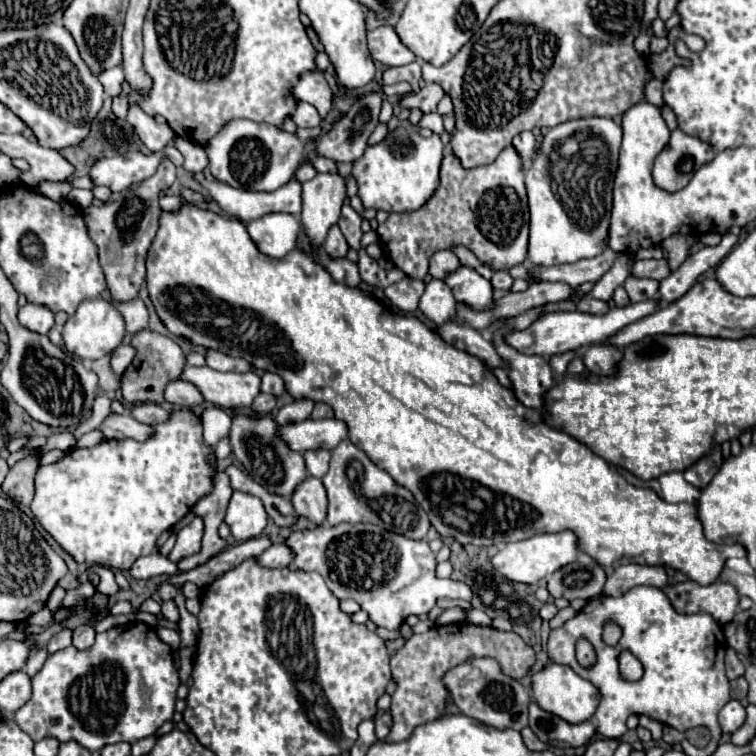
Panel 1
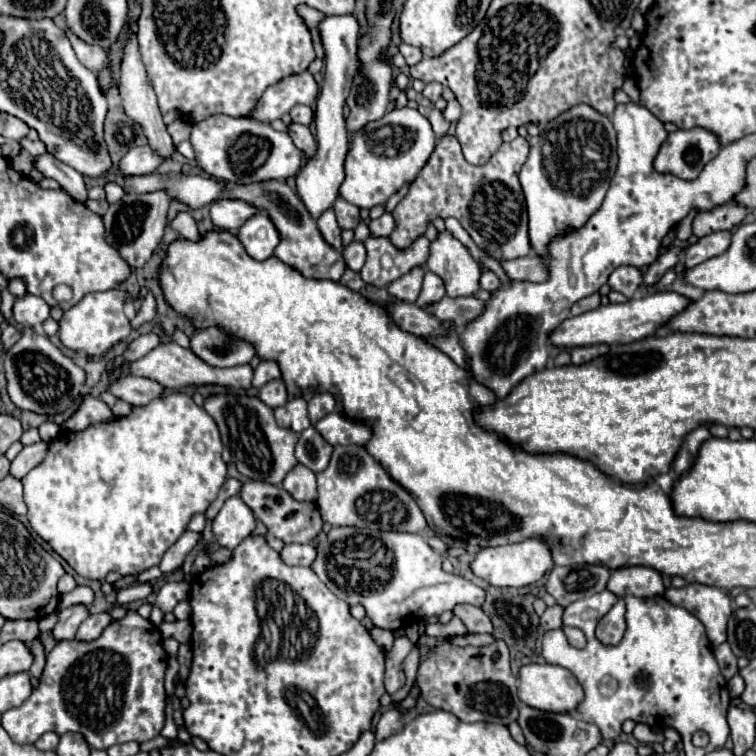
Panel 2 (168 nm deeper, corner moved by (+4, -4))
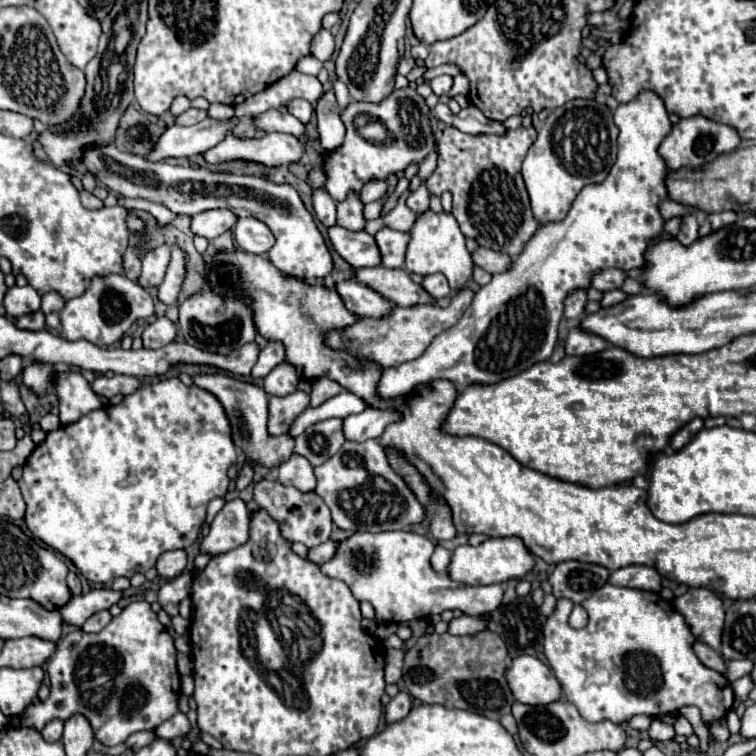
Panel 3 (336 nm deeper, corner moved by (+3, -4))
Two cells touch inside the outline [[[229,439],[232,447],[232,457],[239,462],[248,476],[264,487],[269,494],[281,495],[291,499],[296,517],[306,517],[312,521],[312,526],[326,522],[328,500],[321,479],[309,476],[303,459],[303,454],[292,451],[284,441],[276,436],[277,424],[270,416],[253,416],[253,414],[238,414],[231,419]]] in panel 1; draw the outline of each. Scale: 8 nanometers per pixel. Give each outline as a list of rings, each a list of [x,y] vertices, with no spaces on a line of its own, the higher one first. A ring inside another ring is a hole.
[[[238,414],[231,421],[229,439],[232,445],[232,457],[239,462],[248,476],[264,487],[265,491],[269,491],[269,494],[291,499],[300,483],[309,476],[303,454],[292,451],[284,441],[277,438],[277,424],[270,416]]]
[[[308,476],[292,494],[291,502],[298,519],[306,517],[312,521],[312,526],[325,524],[328,500],[321,479]]]

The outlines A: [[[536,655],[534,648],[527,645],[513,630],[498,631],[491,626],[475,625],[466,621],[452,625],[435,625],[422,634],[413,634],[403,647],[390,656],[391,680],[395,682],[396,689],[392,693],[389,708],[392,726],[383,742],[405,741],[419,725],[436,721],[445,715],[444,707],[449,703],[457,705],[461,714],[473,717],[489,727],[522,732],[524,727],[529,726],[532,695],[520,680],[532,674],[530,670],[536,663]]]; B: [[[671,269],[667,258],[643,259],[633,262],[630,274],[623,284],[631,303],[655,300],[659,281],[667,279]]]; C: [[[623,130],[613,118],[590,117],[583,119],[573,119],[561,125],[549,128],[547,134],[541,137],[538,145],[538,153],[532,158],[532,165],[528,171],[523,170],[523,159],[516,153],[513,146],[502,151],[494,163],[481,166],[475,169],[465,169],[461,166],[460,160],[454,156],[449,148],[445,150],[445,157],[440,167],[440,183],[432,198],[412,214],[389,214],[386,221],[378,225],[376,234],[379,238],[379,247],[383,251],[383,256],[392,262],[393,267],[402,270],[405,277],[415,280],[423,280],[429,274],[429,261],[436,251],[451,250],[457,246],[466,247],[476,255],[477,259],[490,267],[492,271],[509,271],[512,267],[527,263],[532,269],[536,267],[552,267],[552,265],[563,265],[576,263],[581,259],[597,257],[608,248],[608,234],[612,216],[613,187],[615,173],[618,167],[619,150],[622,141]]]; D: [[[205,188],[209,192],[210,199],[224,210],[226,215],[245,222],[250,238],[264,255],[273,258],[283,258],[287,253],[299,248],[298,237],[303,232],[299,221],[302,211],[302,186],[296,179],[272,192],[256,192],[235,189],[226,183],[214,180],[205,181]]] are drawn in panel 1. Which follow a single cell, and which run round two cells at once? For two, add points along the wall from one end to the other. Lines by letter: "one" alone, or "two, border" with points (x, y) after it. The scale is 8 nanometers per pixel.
A: two, border (519, 681), (508, 677), (490, 657), (471, 658), (454, 666), (443, 677), (451, 702)
B: two, border (630, 273), (640, 277), (653, 278), (658, 282)
C: two, border (526, 171), (524, 173), (524, 188), (528, 208), (526, 262)
D: two, border (298, 216), (281, 211), (267, 212), (246, 223)

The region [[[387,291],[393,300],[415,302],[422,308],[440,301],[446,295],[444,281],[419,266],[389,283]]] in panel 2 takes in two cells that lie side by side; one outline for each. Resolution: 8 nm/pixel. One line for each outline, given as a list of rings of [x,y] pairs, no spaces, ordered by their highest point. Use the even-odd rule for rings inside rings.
[[[413,267],[409,273],[405,273],[389,283],[389,286],[387,286],[388,294],[391,295],[393,300],[414,303],[420,296],[424,274],[424,267]]]
[[[425,270],[421,293],[415,303],[422,308],[426,308],[429,303],[436,303],[445,295],[444,281],[438,275],[432,273],[432,271]]]

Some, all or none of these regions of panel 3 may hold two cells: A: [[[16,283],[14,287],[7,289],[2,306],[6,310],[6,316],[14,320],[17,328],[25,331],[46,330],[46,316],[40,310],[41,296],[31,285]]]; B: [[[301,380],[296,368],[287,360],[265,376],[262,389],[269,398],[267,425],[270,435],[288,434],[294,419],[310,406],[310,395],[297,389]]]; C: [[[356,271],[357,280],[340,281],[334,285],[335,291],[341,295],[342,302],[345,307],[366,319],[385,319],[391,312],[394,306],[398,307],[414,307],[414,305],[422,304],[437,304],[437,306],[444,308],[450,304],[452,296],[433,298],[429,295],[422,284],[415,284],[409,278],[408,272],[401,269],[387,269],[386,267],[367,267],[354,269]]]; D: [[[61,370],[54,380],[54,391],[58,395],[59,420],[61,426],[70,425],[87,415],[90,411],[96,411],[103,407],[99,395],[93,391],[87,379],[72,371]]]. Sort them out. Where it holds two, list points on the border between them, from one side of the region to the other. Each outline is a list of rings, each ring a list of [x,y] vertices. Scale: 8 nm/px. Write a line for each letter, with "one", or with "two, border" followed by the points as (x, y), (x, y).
A: two, border (40, 310), (29, 312), (13, 319)
B: two, border (297, 390), (281, 396), (268, 396)
C: two, border (357, 280), (371, 286), (388, 298), (394, 305)
D: one

